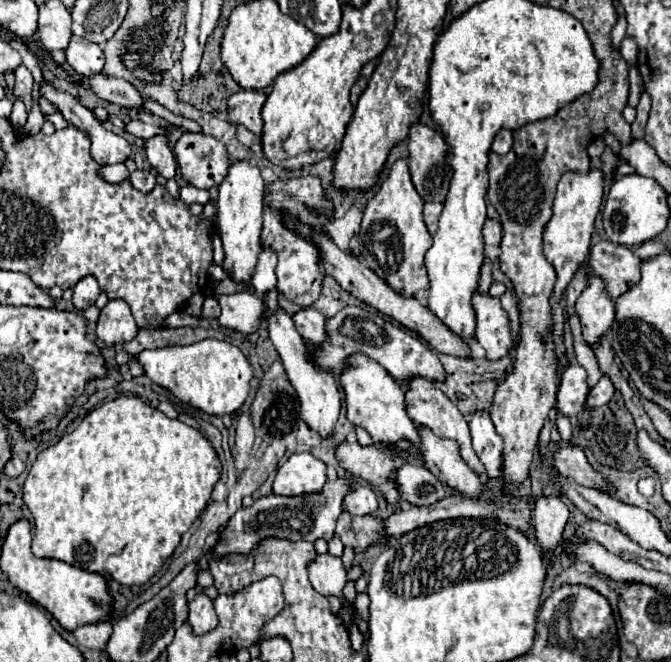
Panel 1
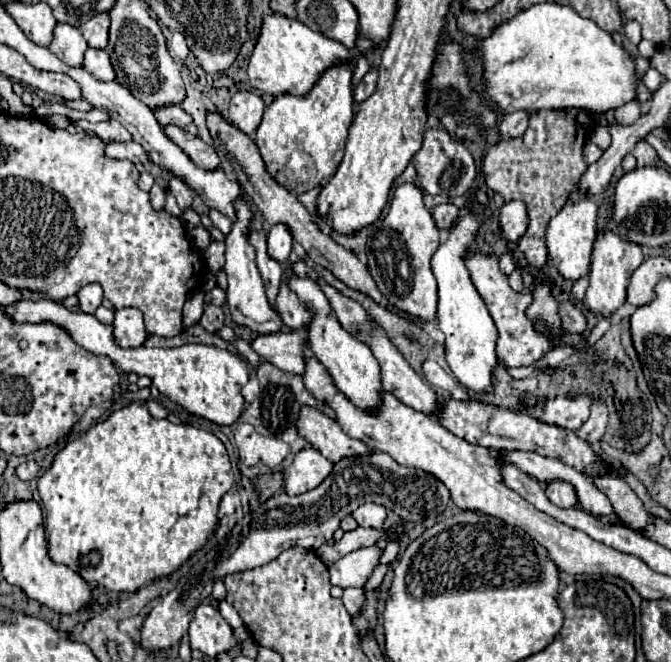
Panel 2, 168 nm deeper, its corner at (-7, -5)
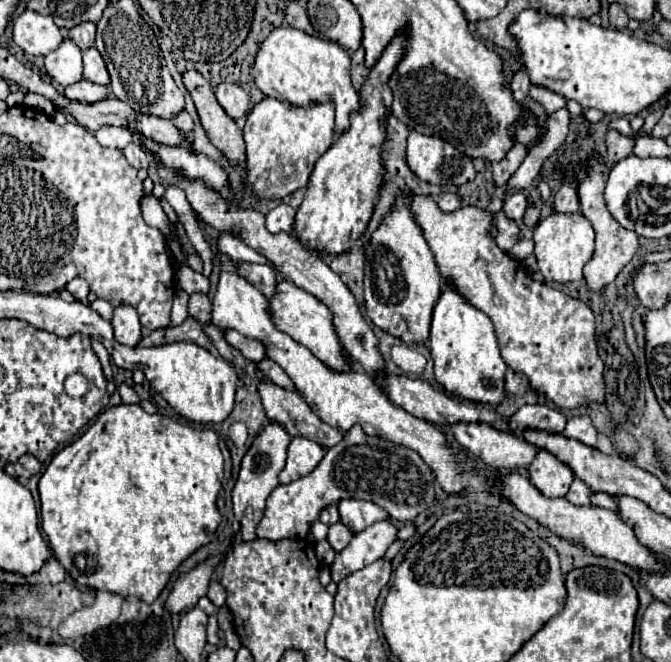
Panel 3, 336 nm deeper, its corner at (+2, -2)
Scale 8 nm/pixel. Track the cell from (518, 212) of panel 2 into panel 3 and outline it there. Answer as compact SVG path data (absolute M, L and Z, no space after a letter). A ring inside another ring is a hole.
M514 193L510 199L504 201L504 213L514 221L522 221L526 207L528 207L528 197L524 193Z

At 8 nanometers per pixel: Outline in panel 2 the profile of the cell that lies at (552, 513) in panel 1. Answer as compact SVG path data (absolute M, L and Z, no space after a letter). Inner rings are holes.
M561 480L551 482L551 484L547 486L545 494L547 494L547 498L549 498L555 506L559 506L559 508L571 508L571 506L577 504L573 486L569 486L567 482L561 482Z

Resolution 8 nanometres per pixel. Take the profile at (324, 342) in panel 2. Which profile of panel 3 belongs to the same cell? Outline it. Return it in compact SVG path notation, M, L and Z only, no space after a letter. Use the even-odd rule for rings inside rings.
M282 279L276 283L276 293L268 299L268 311L276 329L288 333L294 341L302 343L304 347L310 347L310 351L314 351L314 355L318 355L318 359L322 359L324 363L330 363L334 371L350 371L350 365L342 353L342 343L338 341L338 335L334 331L330 311L314 295Z

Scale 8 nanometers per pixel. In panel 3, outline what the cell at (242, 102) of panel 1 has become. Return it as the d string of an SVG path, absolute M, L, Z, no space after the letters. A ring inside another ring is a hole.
M218 83L216 99L232 119L240 119L248 113L248 93L234 83Z

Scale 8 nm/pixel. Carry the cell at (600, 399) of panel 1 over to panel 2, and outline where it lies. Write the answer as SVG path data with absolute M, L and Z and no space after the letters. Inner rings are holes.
M595 398L593 404L591 404L591 416L589 420L577 430L577 436L583 438L585 442L589 444L597 444L605 432L605 426L607 426L607 420L609 420L609 412L607 412L607 406L601 398Z

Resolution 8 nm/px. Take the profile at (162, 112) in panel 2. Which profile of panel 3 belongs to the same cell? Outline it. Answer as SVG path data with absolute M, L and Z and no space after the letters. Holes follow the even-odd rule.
M182 111L180 115L174 117L174 125L176 125L182 133L188 133L188 131L194 129L194 121L192 121L192 117L190 117L186 111Z

